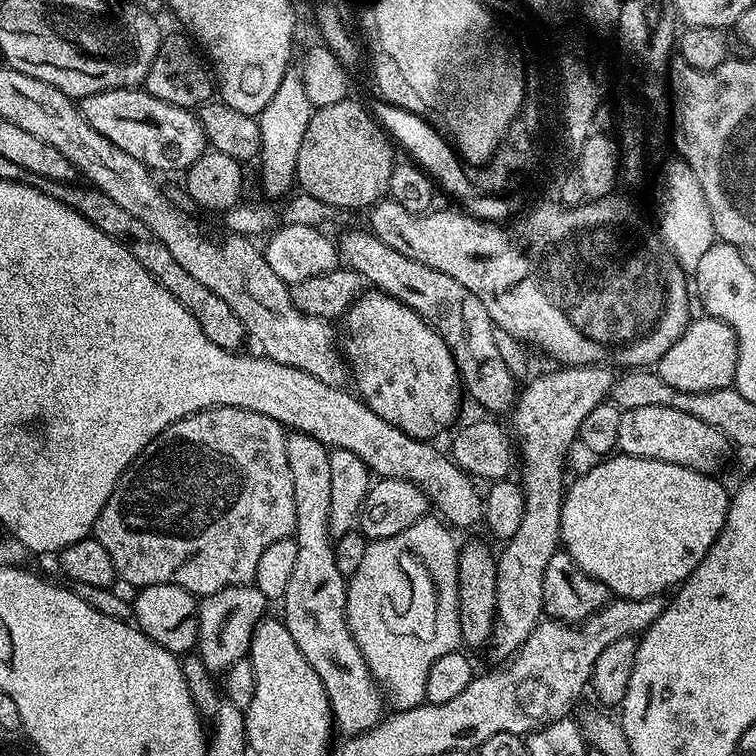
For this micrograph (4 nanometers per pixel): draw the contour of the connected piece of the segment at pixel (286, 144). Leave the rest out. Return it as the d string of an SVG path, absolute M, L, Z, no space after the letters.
M290 70L282 78L282 82L278 82L278 90L274 92L274 97L257 117L261 134L258 163L260 162L260 178L265 197L278 200L276 198L282 195L285 197L290 192L288 190L291 187L293 189L298 149L302 146L303 135L306 134L313 111L306 94L303 75L299 71Z

